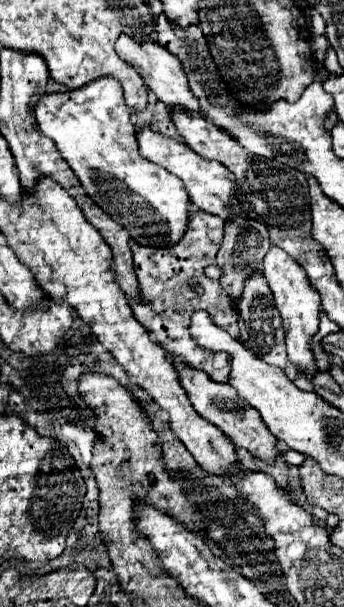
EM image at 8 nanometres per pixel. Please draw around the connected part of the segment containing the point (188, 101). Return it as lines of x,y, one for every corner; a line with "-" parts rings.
120,35
120,39
116,41
116,53
120,55
120,59
130,63
142,75
146,85
158,95
158,99
166,107
170,107
170,109
178,107
184,111
200,111
200,103
188,87
188,77
186,77
186,71
182,71
180,59
174,57
172,53
168,53
166,47
162,47
158,43
138,43
138,41
130,39
128,35

